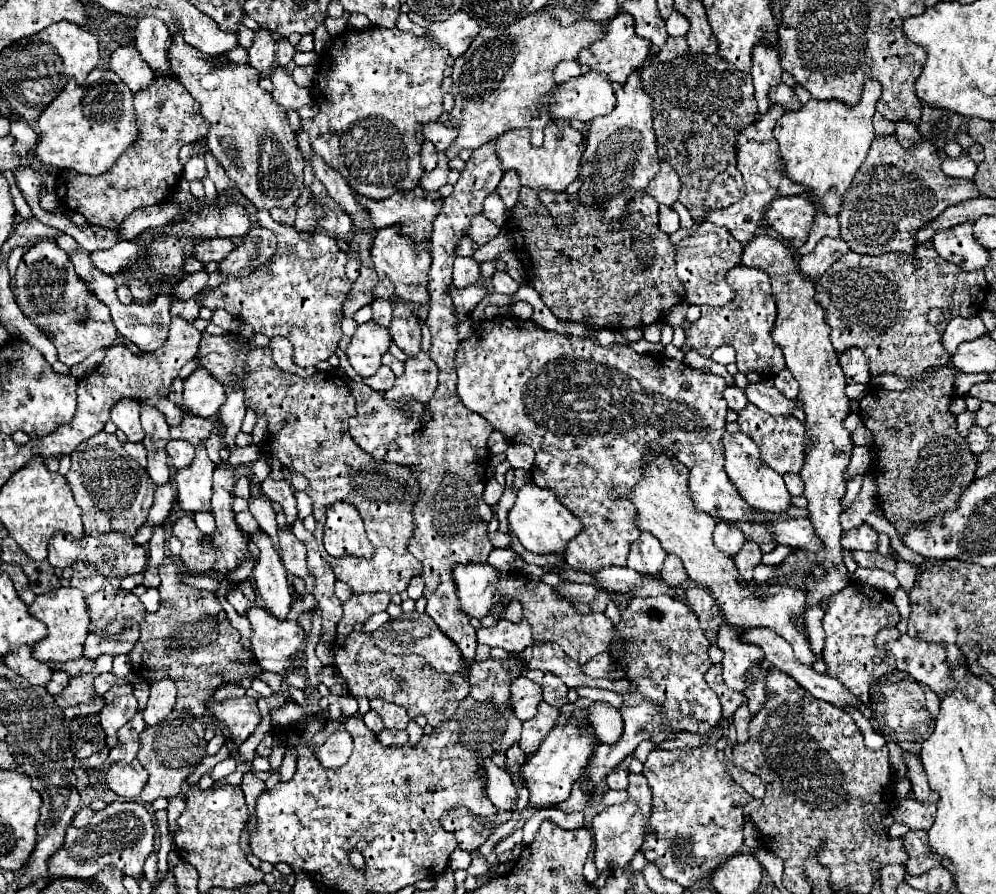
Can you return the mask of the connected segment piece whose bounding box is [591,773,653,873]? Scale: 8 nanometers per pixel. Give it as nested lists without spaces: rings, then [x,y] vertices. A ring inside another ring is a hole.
[[[629,773],[627,793],[629,793],[629,799],[625,803],[603,809],[591,821],[591,831],[595,841],[595,865],[599,873],[625,867],[633,859],[633,855],[639,851],[641,841],[645,837],[645,825],[649,823],[649,813],[653,805],[651,805],[651,789],[641,773]]]

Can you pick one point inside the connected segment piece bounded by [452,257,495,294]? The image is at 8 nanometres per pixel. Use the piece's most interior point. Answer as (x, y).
(466, 271)

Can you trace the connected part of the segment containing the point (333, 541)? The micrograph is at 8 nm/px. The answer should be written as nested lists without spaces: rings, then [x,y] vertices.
[[[335,501],[327,509],[323,545],[327,553],[333,557],[341,557],[349,553],[369,557],[373,553],[373,547],[363,531],[361,517],[347,501]]]

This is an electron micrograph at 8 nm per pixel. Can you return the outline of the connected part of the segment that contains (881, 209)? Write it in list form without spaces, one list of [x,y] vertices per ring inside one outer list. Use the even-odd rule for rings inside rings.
[[[895,133],[877,135],[873,139],[873,145],[869,149],[865,163],[861,165],[861,169],[857,171],[857,175],[853,179],[853,185],[843,195],[843,207],[839,213],[841,239],[851,247],[851,251],[863,253],[863,255],[881,255],[887,251],[913,253],[913,249],[915,249],[913,235],[919,227],[927,225],[931,219],[935,219],[939,213],[943,213],[949,205],[957,205],[965,199],[971,199],[977,195],[979,193],[977,193],[977,187],[973,181],[947,177],[941,171],[941,159],[939,159],[935,147],[929,145],[929,141],[919,139],[917,145],[913,145],[913,149],[905,149],[897,141]]]

